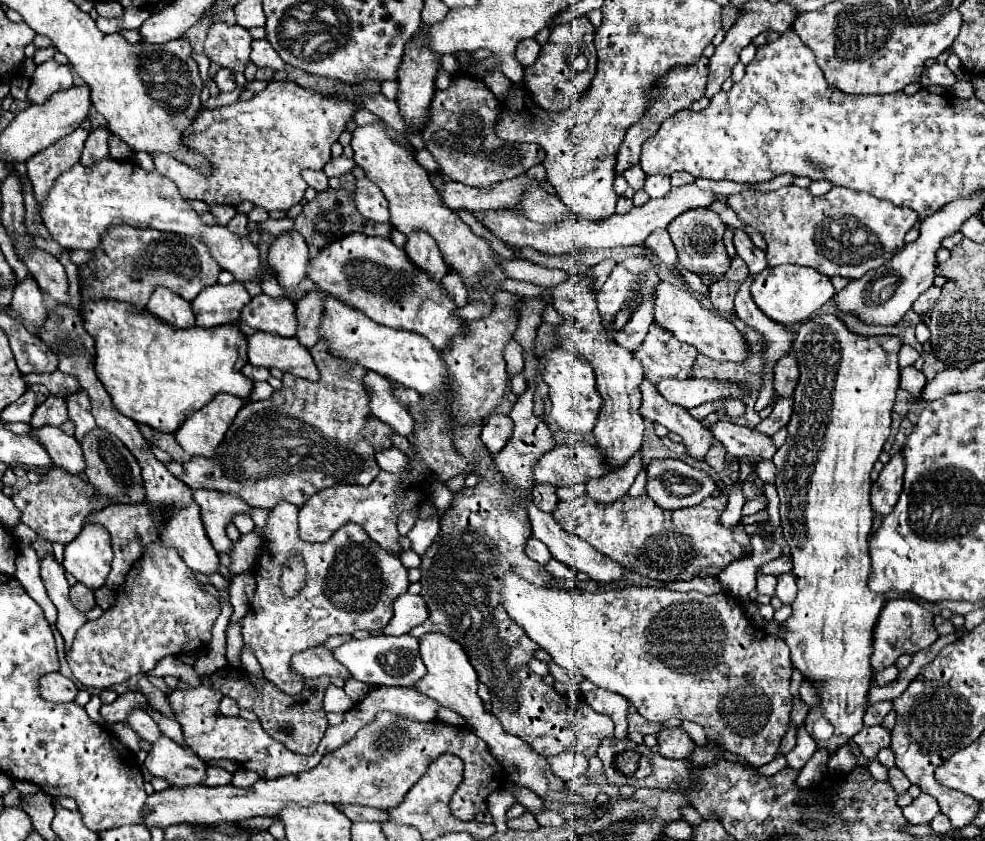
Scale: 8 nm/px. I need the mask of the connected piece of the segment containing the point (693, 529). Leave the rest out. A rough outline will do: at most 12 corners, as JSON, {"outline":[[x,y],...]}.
{"outline":[[580,495],[552,515],[656,581],[714,577],[752,549],[726,495],[666,511]]}

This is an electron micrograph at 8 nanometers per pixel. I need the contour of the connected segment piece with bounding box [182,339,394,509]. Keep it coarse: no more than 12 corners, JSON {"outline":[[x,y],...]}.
{"outline":[[314,345],[182,481],[252,507],[372,483],[394,431],[366,369]]}

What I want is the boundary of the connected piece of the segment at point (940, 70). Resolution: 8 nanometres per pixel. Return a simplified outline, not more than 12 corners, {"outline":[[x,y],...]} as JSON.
{"outline":[[934,63],[920,85],[952,87],[958,77],[940,63]]}

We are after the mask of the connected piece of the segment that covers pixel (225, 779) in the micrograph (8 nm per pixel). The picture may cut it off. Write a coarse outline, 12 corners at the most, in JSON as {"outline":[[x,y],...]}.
{"outline":[[220,767],[206,769],[204,785],[228,785],[232,773]]}

